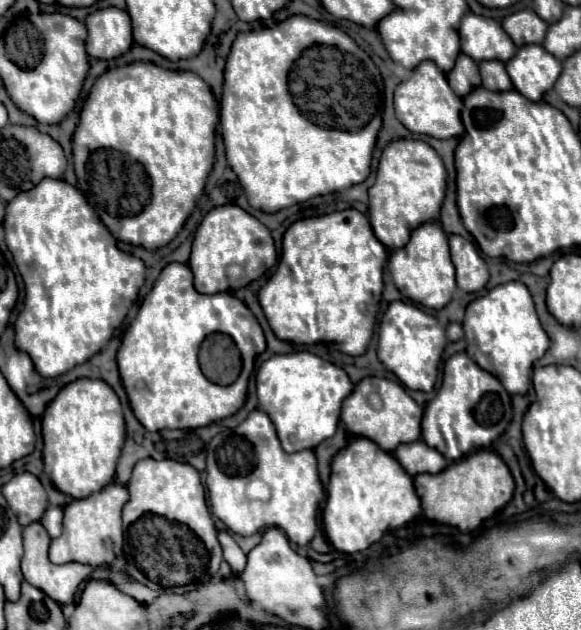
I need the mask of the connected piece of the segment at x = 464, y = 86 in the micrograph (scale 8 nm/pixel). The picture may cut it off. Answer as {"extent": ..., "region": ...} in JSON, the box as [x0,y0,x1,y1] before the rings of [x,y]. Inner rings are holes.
{"extent":[447,53,481,97],"region":[[[459,53],[455,67],[447,73],[447,81],[449,81],[451,89],[455,91],[455,95],[465,97],[469,91],[473,91],[475,87],[481,85],[477,63],[471,57]]]}

